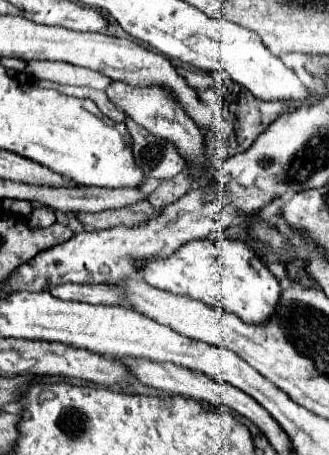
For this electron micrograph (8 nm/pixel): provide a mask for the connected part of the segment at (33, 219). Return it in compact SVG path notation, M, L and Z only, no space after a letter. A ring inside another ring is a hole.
M37 206L29 216L27 216L27 224L31 228L45 228L55 224L55 212L51 208L45 206Z

